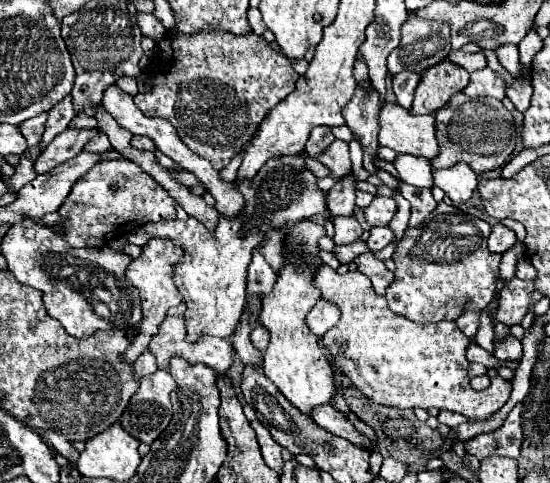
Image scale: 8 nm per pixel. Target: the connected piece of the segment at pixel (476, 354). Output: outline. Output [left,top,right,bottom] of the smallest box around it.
[467,343,519,369]

